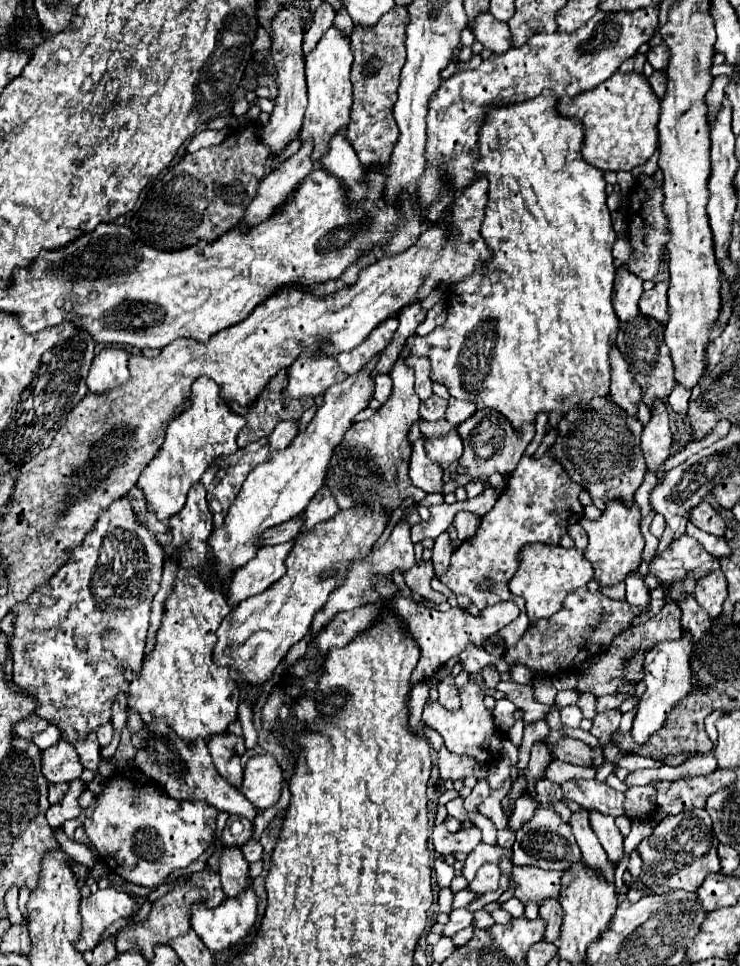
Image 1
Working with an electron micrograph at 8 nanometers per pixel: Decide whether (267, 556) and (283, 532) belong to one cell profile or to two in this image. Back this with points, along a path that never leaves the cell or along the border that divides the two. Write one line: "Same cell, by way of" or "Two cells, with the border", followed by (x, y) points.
Two cells, with the border (261, 546), (282, 544), (288, 542), (289, 540), (293, 540)

